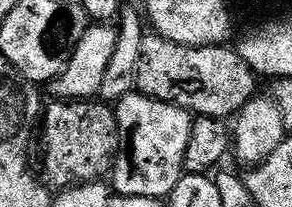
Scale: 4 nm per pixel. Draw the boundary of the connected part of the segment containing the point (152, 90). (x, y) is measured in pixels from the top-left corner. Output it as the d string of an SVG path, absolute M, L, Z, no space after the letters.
M146 34L139 50L136 91L177 104L190 114L213 116L217 120L236 117L252 96L258 95L258 73L241 57L240 51L229 46L196 48L171 42L156 34Z

